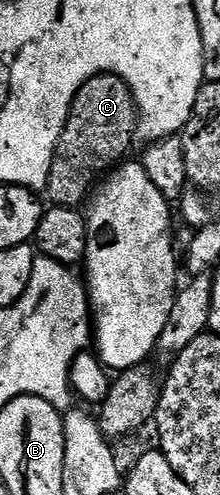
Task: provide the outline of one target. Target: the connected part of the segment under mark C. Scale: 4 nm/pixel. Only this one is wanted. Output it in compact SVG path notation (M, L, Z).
M119 74L93 76L76 93L68 119L64 122L60 142L56 145L46 187L46 194L53 198L51 201L57 206L79 207L79 202L89 197L97 179L111 171L125 157L123 154L131 148L132 138L134 142L137 134L138 115L132 89L120 79Z

